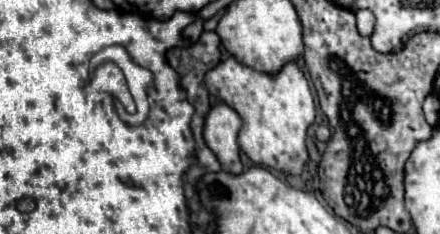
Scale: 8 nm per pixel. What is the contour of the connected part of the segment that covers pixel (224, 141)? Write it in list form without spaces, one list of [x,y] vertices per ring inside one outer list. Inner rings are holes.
[[[219,103],[209,111],[203,129],[207,147],[217,155],[221,167],[231,175],[239,175],[243,171],[237,145],[239,129],[241,129],[241,119],[237,111],[233,111],[225,103]]]

